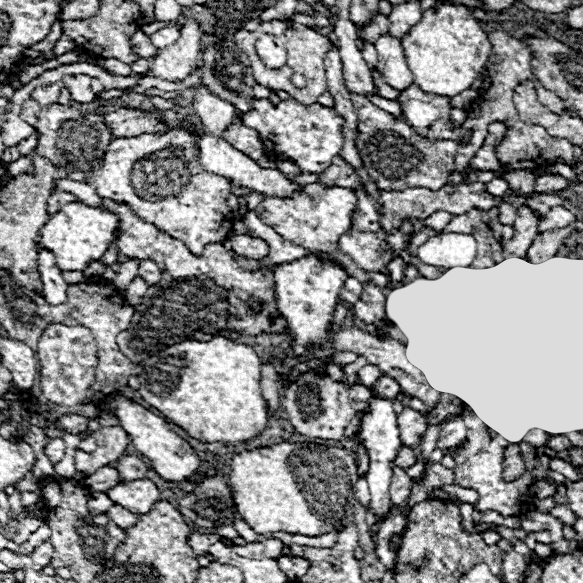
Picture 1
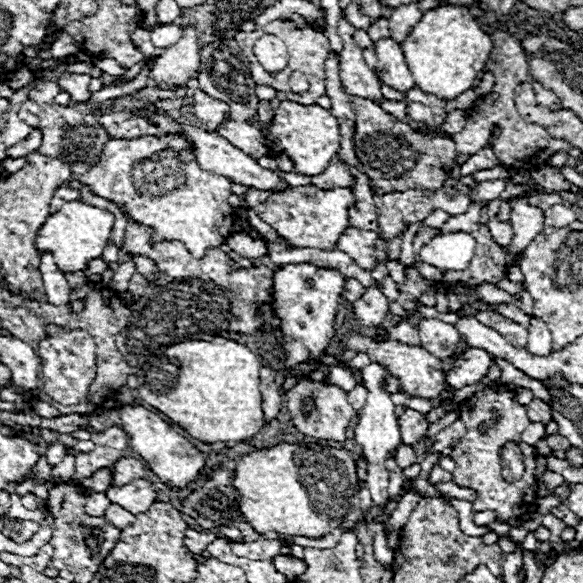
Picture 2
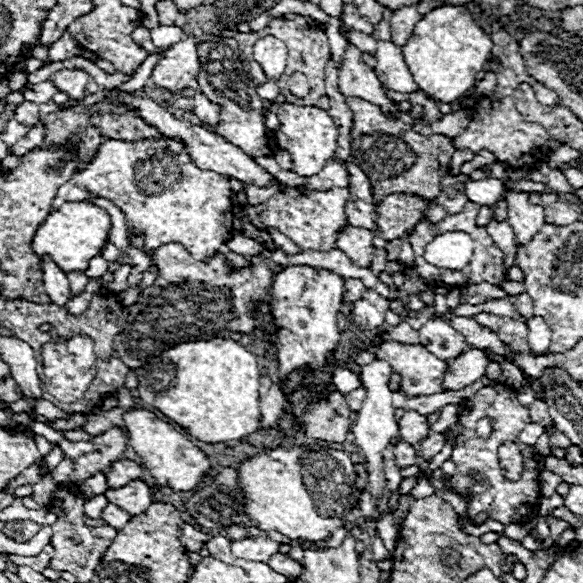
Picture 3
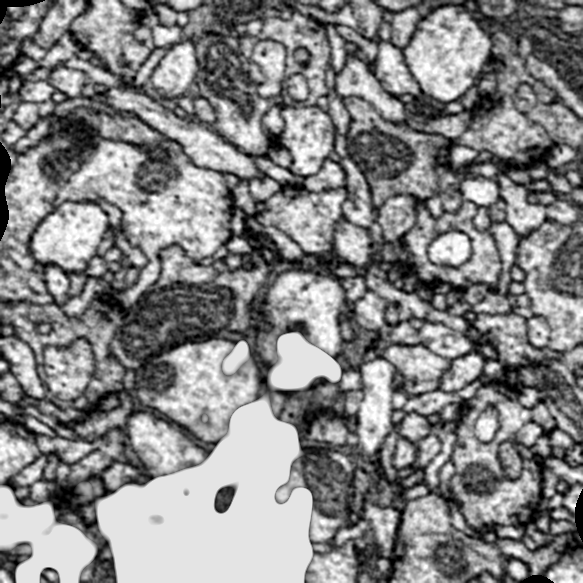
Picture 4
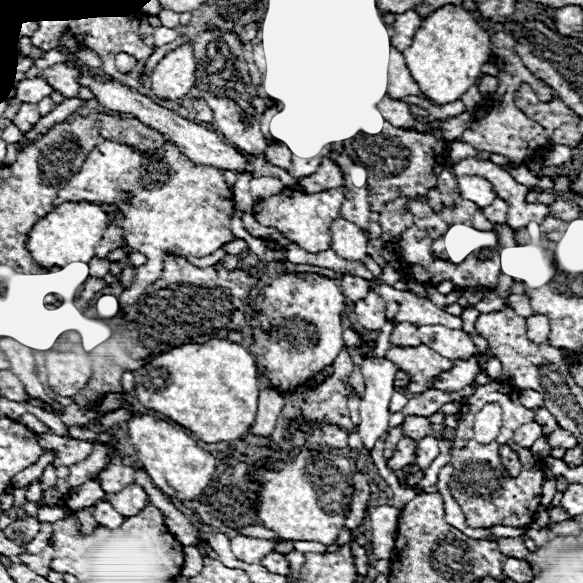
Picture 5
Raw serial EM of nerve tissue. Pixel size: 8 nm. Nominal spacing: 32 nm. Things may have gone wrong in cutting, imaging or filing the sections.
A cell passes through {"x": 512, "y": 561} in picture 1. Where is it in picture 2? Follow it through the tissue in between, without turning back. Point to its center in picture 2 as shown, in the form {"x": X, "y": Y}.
{"x": 512, "y": 563}

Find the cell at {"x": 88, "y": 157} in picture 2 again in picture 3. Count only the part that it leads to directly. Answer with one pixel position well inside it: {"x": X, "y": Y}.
{"x": 61, "y": 126}

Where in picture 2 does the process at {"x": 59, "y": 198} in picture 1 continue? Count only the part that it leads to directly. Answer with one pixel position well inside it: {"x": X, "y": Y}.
{"x": 65, "y": 195}

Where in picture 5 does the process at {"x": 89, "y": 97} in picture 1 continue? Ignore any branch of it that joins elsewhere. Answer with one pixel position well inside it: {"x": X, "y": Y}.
{"x": 65, "y": 81}

